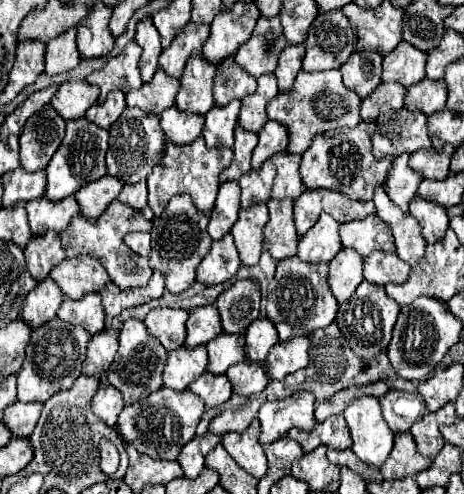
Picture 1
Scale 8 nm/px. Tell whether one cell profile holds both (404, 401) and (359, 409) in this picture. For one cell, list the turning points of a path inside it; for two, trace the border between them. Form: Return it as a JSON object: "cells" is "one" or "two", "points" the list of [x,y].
{"cells":"two","points":[[379,399],[384,420],[386,420],[386,422],[388,423],[390,430],[395,433]]}

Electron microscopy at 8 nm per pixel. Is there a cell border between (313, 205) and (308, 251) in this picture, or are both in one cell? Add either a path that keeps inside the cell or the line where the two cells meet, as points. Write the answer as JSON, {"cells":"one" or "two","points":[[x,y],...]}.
{"cells":"two","points":[[299,237],[304,236],[316,224],[323,213],[329,214],[341,225]]}

